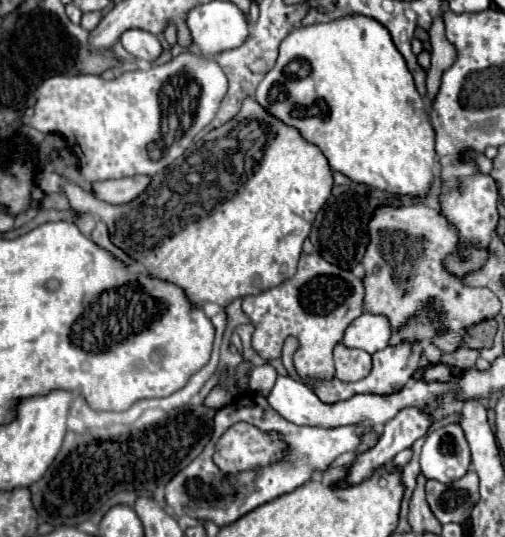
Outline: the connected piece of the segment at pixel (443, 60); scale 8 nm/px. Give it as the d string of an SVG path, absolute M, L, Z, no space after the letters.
M442 16L436 18L430 28L430 44L432 44L432 66L428 70L426 84L428 84L428 102L432 104L436 100L438 90L440 90L444 70L448 70L456 60L456 50L444 36Z

